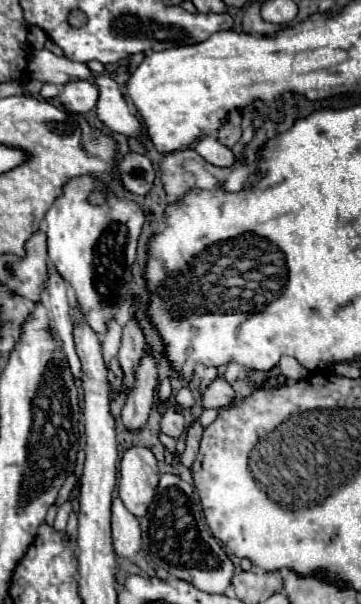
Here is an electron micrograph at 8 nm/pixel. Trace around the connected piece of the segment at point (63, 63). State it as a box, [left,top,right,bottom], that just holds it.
[28,49,92,87]

